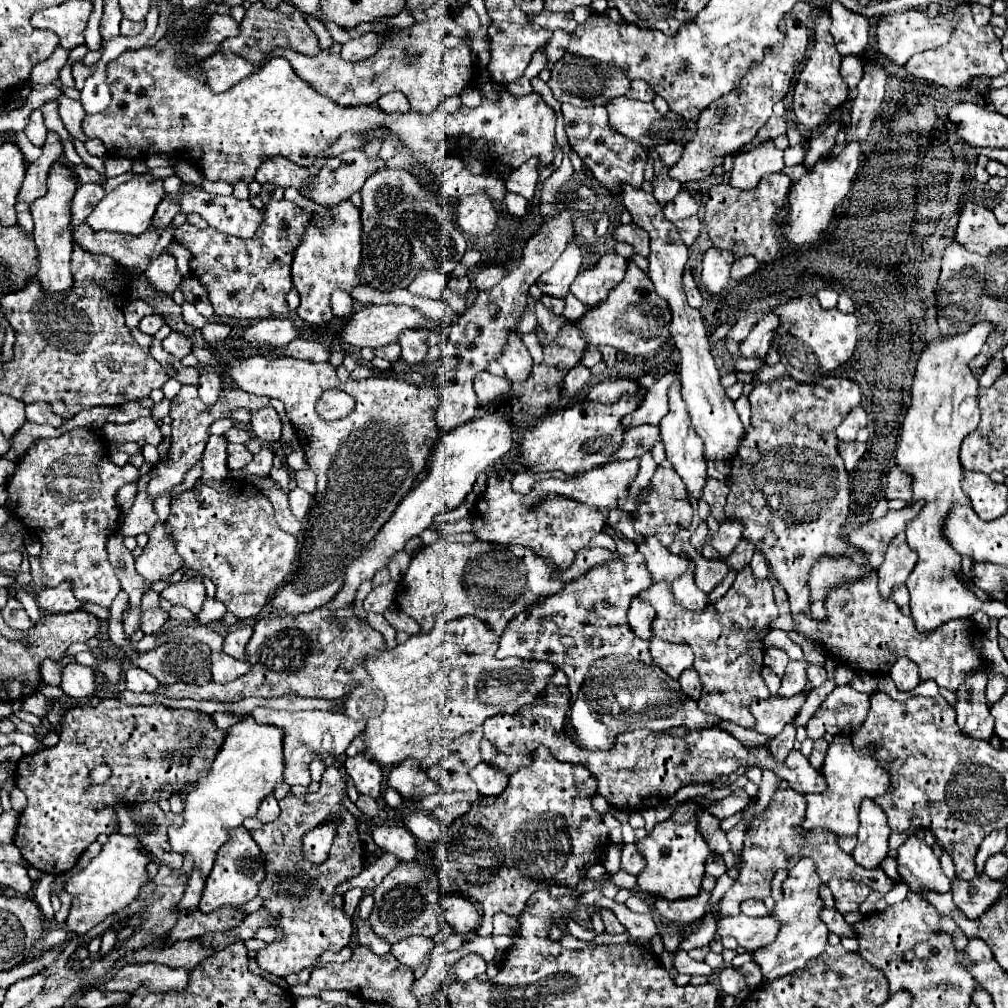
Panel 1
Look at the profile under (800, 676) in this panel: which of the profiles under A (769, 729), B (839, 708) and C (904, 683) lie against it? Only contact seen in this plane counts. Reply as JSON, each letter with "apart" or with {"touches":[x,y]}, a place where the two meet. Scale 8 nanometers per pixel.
{"A":{"touches":[790,696]},"B":"apart","C":"apart"}

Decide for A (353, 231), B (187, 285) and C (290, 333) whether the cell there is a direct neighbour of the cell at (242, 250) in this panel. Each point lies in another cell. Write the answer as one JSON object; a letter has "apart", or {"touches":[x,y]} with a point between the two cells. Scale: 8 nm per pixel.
{"A":{"touches":[294,249]},"B":{"touches":[207,290]},"C":{"touches":[274,317]}}

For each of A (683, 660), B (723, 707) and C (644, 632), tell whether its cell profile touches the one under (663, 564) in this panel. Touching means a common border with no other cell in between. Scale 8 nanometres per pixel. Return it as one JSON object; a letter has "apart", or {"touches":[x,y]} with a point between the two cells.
{"A":"apart","B":{"touches":[662,581]},"C":"apart"}

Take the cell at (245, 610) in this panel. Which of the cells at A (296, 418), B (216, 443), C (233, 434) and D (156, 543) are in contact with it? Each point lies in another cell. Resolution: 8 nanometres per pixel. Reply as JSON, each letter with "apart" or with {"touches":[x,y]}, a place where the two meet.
{"A":{"touches":[298,547]},"B":{"touches":[213,480]},"C":"apart","D":{"touches":[174,544]}}

